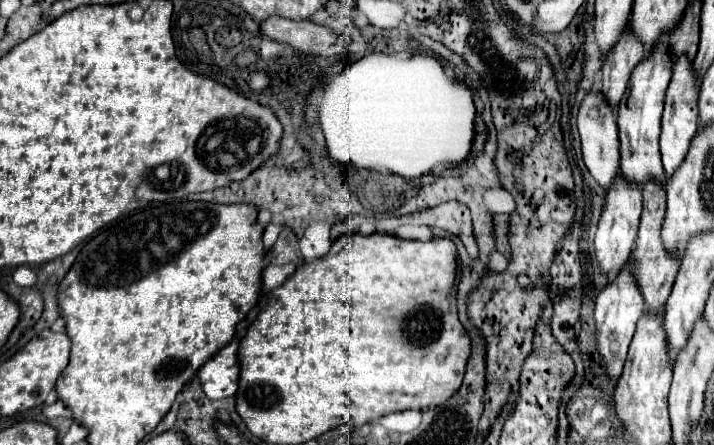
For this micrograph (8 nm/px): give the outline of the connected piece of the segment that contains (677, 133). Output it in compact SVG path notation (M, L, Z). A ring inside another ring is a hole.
M681 56L675 66L673 66L673 76L667 88L665 96L665 110L663 110L663 120L661 120L661 156L663 156L663 168L667 176L673 176L675 170L681 166L681 162L687 156L689 142L697 134L697 86L695 86L695 76L691 72L691 62Z

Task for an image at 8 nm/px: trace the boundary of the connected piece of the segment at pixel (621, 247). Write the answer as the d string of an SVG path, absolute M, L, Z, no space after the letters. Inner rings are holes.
M617 176L613 188L607 192L607 202L599 220L599 228L595 234L595 256L601 268L601 274L611 278L619 274L619 270L629 262L633 244L637 240L637 228L639 228L639 216L641 216L641 194L635 186L625 184L621 176Z

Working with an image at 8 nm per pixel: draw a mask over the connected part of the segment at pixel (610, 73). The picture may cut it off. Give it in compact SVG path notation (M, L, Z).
M625 30L601 68L601 94L613 110L617 110L627 90L631 72L643 60L643 56L643 44L639 44L639 40Z

